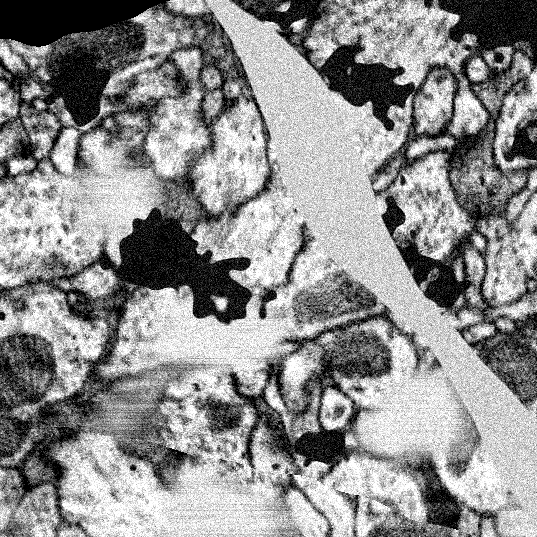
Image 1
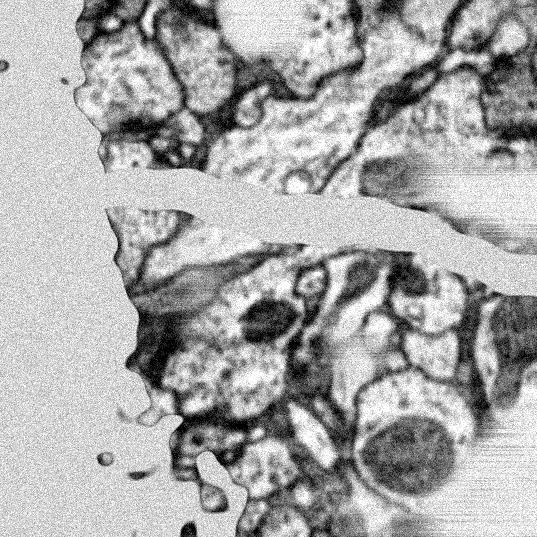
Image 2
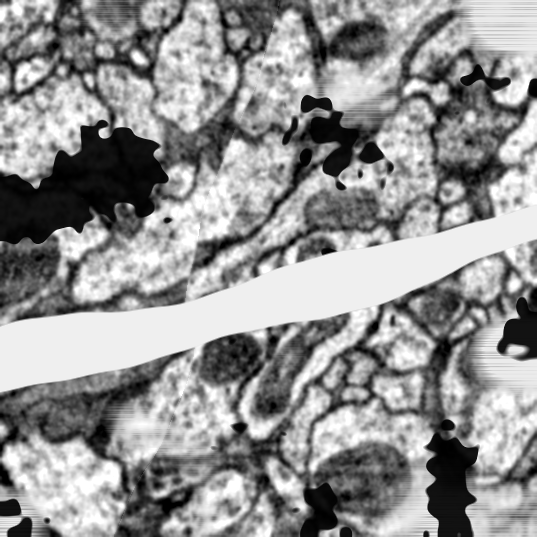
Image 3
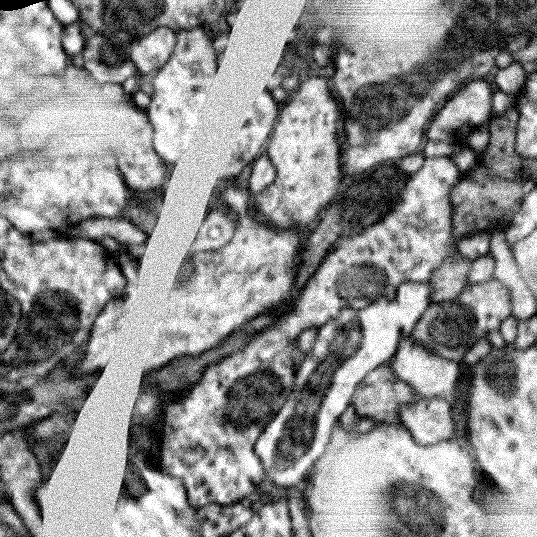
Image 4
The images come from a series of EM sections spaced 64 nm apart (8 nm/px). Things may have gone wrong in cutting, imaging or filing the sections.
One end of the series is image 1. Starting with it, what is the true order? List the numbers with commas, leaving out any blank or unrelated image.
1, 2, 3, 4

